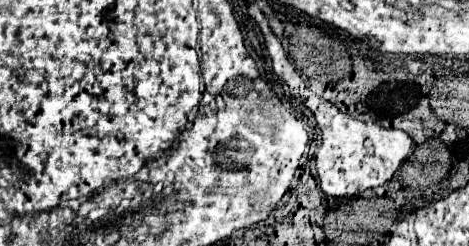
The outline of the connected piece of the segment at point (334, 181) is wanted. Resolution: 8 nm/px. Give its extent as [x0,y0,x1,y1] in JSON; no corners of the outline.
[305,94,413,197]

